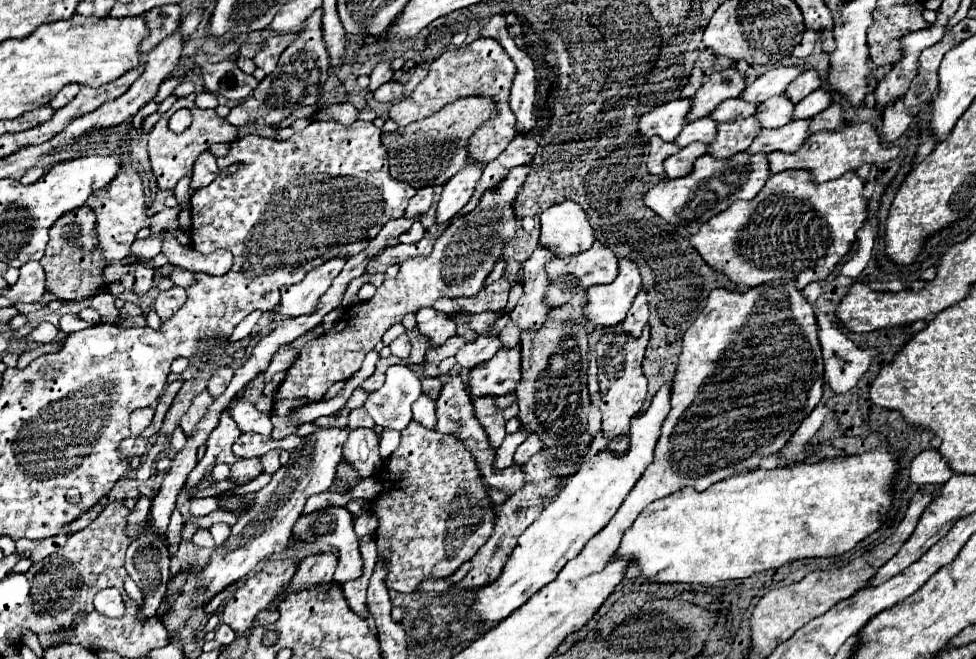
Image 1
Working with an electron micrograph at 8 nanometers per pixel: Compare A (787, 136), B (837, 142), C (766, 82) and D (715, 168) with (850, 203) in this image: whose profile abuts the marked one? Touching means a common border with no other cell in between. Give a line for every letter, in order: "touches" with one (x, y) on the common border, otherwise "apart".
A: apart
B: touches (812, 173)
C: apart
D: touches (738, 199)

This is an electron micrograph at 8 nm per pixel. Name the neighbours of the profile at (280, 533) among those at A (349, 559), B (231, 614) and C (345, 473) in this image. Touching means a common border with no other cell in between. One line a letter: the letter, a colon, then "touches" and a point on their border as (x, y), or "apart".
A: touches (295, 524)
B: touches (262, 563)
C: touches (335, 468)

